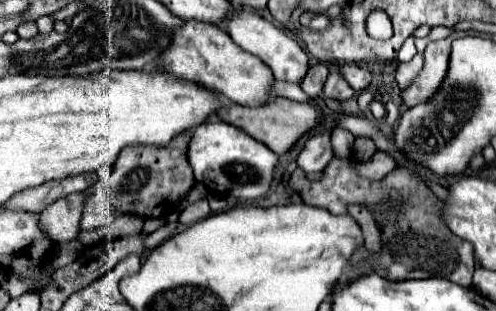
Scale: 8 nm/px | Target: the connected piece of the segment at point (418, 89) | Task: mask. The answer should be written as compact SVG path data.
M467 30L467 32L453 32L451 36L443 38L443 40L437 40L437 42L429 42L427 48L425 48L425 66L423 70L419 72L419 76L415 78L415 82L401 92L401 98L407 106L417 106L421 102L427 102L431 100L437 90L441 88L445 76L447 76L447 70L449 70L449 56L451 56L451 42L457 38L457 36L473 36L475 32L473 30Z

